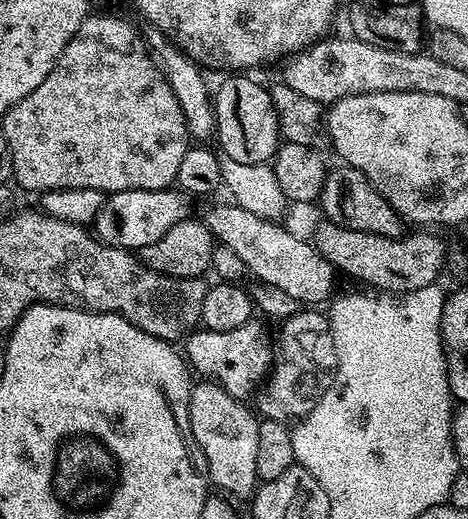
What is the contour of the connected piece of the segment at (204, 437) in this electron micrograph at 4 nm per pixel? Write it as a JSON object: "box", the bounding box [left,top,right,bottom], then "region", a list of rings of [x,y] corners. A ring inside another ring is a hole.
{"box":[190,382,260,501],"region":[[[196,382],[192,385],[190,426],[196,439],[195,447],[202,454],[206,454],[206,466],[211,487],[213,489],[221,488],[221,490],[216,490],[233,501],[251,501],[258,487],[256,467],[258,466],[260,420],[257,413],[251,407],[248,409],[248,406],[245,401],[233,398],[218,383]]]}

